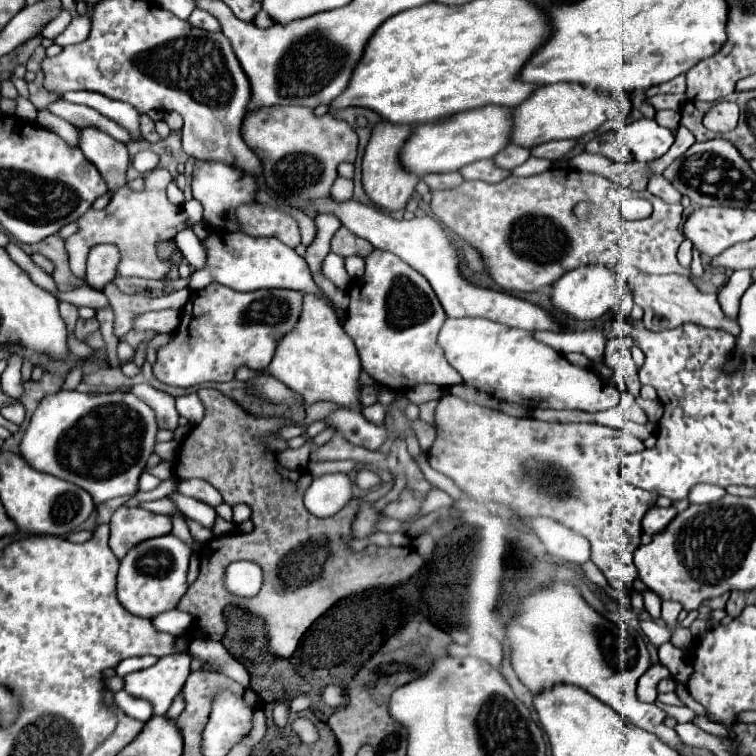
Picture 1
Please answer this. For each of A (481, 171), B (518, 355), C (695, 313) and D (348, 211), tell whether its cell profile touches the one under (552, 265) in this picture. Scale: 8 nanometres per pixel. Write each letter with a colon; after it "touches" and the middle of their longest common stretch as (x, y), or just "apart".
A: touches (487, 182)
B: apart
C: touches (648, 272)
D: touches (505, 291)

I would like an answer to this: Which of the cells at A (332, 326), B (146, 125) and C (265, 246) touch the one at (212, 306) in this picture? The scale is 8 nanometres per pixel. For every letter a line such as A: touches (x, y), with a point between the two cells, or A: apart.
A: touches (288, 332)
B: apart
C: touches (246, 291)

